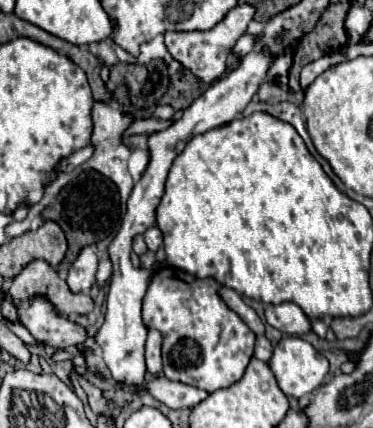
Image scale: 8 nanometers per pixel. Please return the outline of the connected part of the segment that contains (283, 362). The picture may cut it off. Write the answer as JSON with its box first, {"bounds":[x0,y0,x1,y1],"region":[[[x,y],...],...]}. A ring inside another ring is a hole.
{"bounds":[268,337,328,399],"region":[[[282,337],[268,361],[284,395],[302,399],[328,375],[328,359],[300,337]]]}

